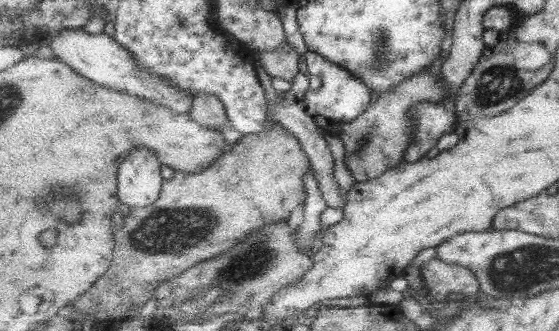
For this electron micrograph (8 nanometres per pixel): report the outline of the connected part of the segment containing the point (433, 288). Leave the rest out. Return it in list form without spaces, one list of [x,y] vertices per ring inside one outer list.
[[[434,259],[425,263],[420,270],[424,286],[438,302],[448,304],[446,299],[450,294],[460,294],[468,298],[481,290],[478,277],[468,267]]]

